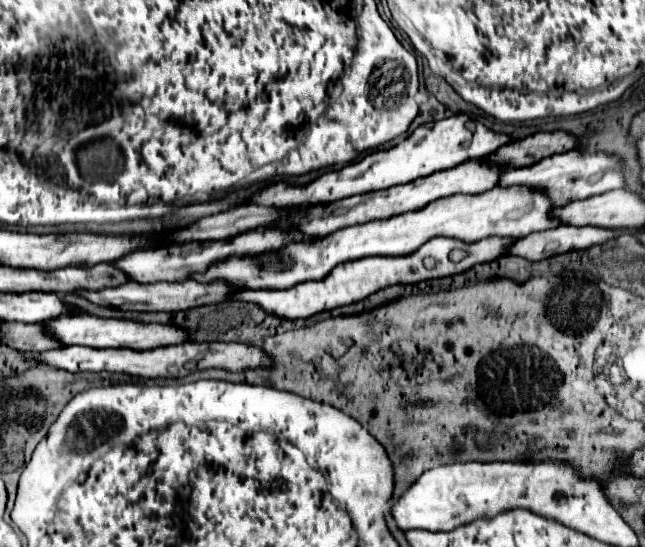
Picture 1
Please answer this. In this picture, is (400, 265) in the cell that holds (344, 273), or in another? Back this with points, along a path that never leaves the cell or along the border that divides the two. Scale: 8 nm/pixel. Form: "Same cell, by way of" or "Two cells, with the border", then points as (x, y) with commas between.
Same cell, by way of (372, 264)

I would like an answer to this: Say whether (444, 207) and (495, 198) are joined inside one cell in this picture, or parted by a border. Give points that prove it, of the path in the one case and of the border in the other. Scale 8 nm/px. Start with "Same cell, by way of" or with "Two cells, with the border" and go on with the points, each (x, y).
Same cell, by way of (468, 211)

